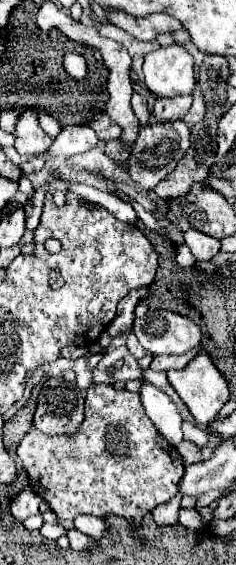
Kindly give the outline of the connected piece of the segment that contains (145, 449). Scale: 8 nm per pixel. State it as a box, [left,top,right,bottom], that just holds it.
[16,383,184,530]

